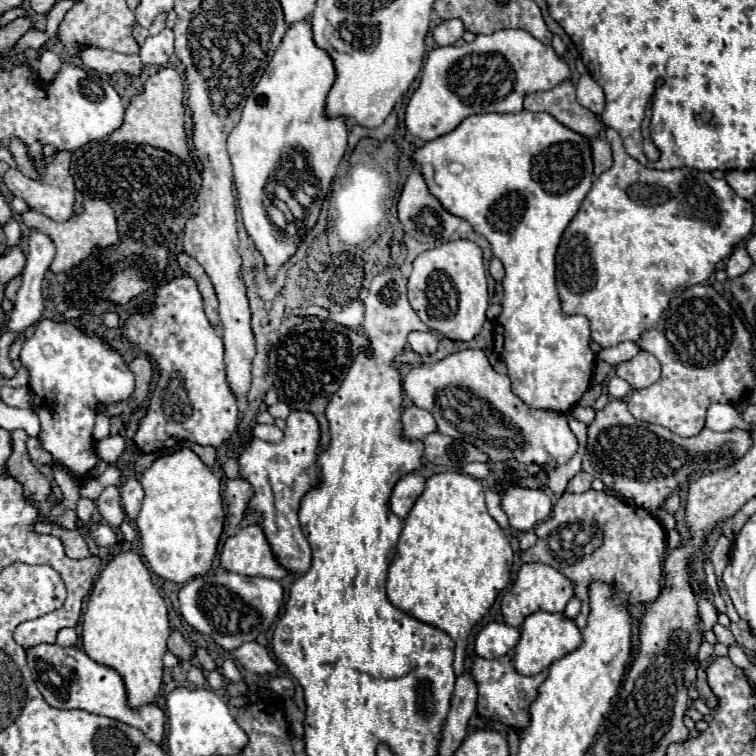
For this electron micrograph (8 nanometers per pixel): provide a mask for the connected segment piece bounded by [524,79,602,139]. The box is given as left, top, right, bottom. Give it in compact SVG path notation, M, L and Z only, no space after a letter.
M570 79L558 83L550 91L530 93L524 101L524 109L532 113L540 113L540 111L550 113L564 127L570 127L570 131L580 133L586 139L596 137L602 129L598 115L594 115L590 109L578 103L576 87Z

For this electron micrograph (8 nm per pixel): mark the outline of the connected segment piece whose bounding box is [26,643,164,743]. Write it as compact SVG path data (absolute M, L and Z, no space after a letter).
M40 643L38 647L28 647L28 667L32 677L44 695L44 699L58 709L84 709L94 715L114 717L126 725L140 729L150 741L162 743L164 737L164 713L158 705L144 705L140 711L132 711L126 701L126 687L122 677L96 661L92 661L78 647L58 647L56 643Z

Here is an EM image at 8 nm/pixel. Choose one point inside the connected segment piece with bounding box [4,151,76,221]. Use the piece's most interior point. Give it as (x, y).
(54, 196)

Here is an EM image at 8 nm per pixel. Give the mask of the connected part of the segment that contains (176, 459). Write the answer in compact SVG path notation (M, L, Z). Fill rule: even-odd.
M182 447L158 457L152 467L142 473L140 483L146 495L136 527L150 569L174 583L186 583L208 573L224 527L220 481L210 467L206 467L192 449Z

